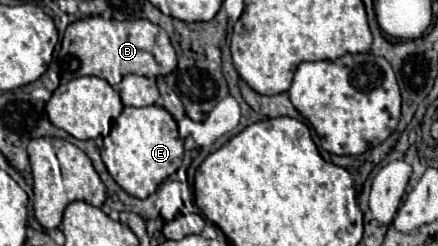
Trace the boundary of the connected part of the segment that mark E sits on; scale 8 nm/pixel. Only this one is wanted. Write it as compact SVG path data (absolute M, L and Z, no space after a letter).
M158 105L124 107L118 123L113 122L109 135L104 140L98 137L95 143L101 149L102 161L114 181L138 199L152 195L166 177L176 173L184 155L184 141L178 135L176 121L164 107Z

